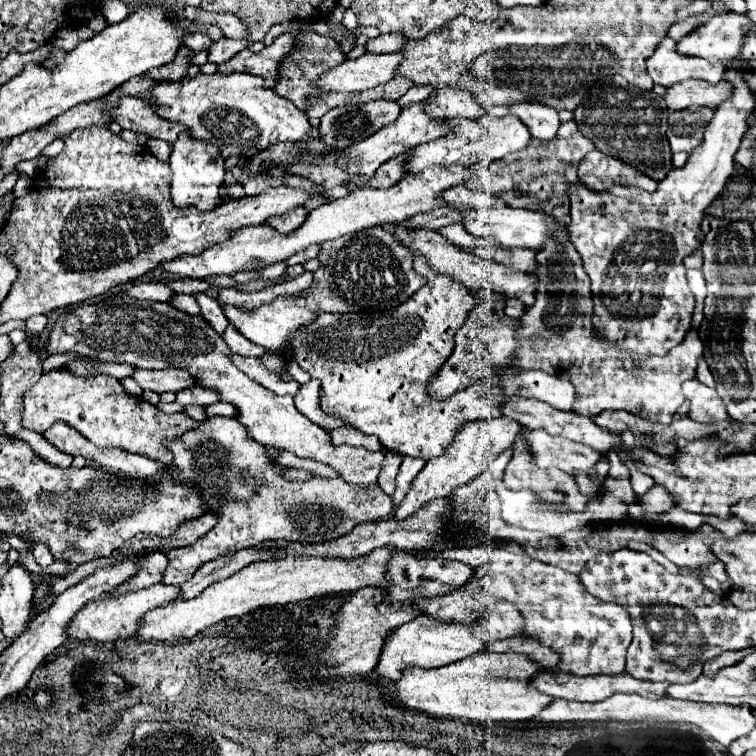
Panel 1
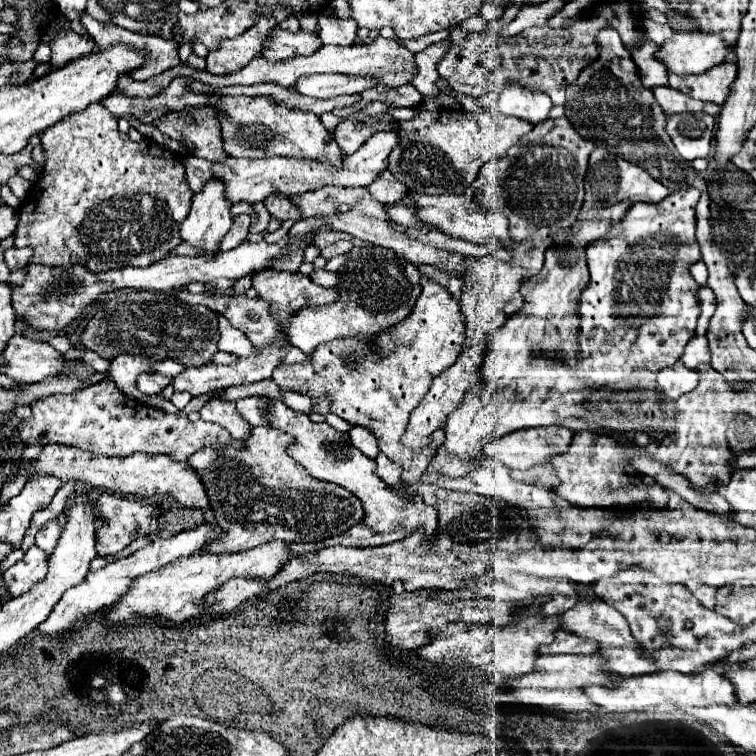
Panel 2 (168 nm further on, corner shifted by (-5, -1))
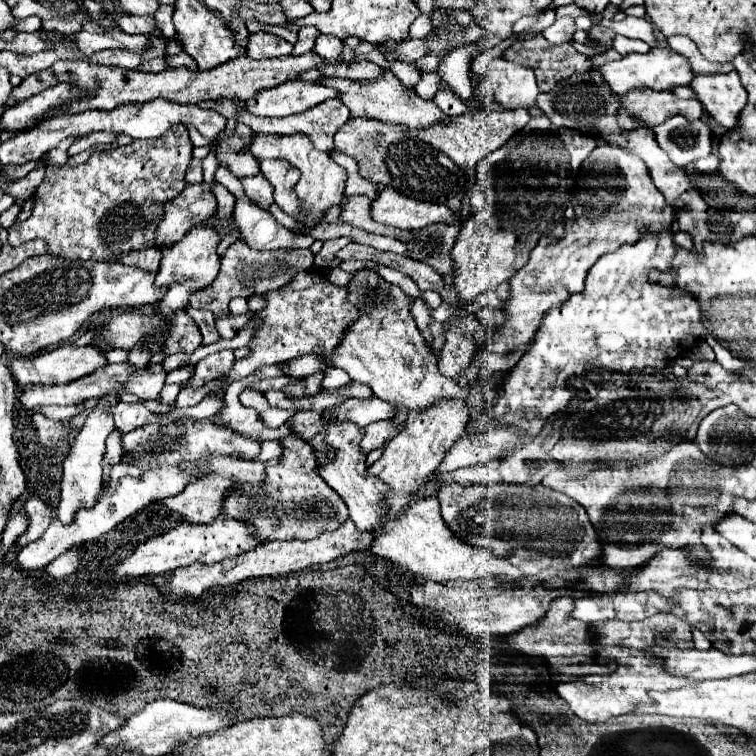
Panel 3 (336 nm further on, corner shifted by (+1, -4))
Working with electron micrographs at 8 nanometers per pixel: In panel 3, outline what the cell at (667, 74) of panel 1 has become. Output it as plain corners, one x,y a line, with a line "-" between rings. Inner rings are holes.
737,71
727,75
697,75
691,87
719,125
729,131
737,129
739,115
747,105
747,89
741,85

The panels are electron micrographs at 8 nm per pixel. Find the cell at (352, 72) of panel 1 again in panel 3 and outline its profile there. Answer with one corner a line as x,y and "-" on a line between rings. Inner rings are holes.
293,81
293,83
281,83
273,89
263,89
255,97
251,97
243,109
251,115
259,117
287,117
295,113
303,113
325,99
335,99
337,91
331,87
323,87
319,83
305,83
305,81

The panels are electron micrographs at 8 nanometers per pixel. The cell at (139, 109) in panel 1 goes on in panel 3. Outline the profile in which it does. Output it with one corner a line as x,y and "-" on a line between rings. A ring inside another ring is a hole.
239,123
235,135
225,143
217,143
217,161
225,163
235,177
253,177
259,173
259,163
251,153
245,153
253,143
255,131

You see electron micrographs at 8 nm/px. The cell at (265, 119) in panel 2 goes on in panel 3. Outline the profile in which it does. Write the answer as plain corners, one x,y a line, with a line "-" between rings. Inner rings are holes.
255,135
253,145
249,147
249,151
257,157
257,159
287,159
291,165
295,165
301,171
301,177
294,187
297,197
301,199
301,213
305,215
303,221
299,221
299,227
293,231
295,235
303,235
305,231
313,229
315,225
319,225
321,217
331,209
343,203
343,191
345,191
345,179
347,173
343,167
339,167
329,153
317,151
311,143
311,139
307,135

